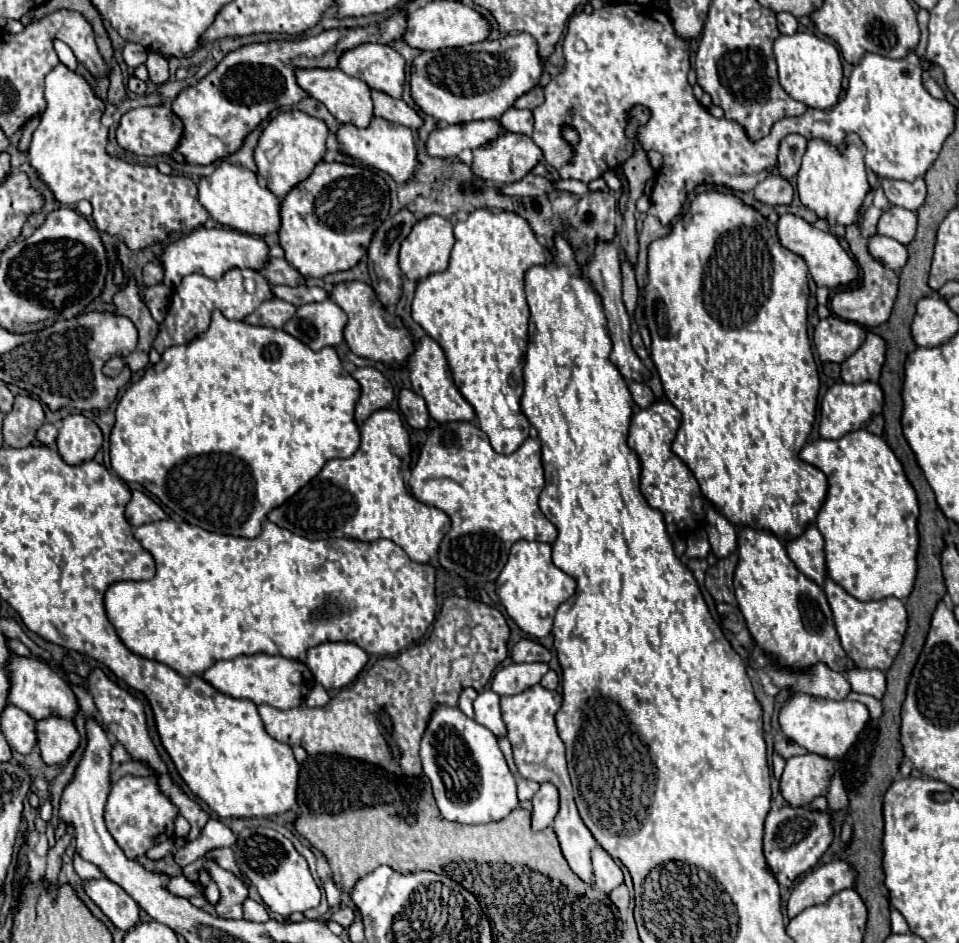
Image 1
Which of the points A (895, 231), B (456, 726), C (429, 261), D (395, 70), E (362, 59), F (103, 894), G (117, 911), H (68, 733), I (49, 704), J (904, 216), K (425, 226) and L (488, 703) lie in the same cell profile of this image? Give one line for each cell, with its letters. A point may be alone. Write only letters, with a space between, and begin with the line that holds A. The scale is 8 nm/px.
A J
B
C K
D E
F G
H
I
L

